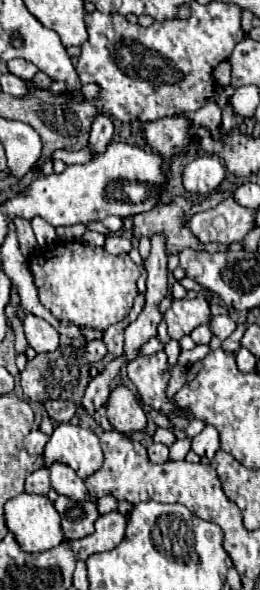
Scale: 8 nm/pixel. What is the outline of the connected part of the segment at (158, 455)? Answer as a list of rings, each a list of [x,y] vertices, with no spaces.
[[[152,444],[148,448],[148,458],[154,464],[164,464],[168,460],[168,446],[164,446],[164,444]]]

